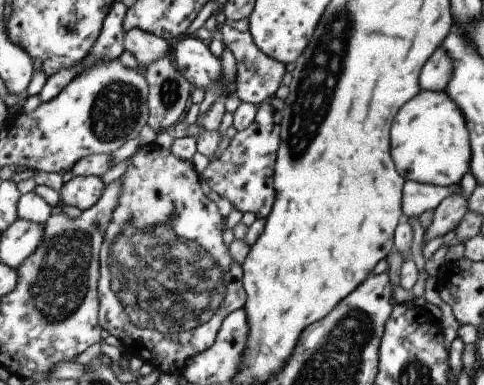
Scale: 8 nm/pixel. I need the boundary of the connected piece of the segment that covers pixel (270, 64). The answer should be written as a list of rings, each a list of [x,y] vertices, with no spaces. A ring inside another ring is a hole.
[[[221,19],[216,35],[222,39],[236,60],[237,74],[234,81],[234,94],[238,95],[242,102],[254,104],[256,107],[262,102],[270,101],[282,85],[282,77],[287,72],[286,65],[268,57],[261,49],[258,49],[251,36],[247,19],[238,21]]]

